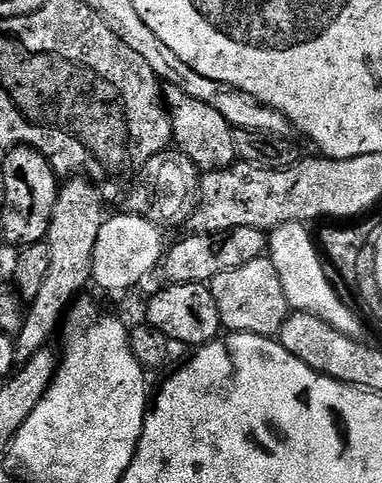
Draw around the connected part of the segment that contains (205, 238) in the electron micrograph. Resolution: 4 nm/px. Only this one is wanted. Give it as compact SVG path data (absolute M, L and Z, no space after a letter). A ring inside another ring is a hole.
M232 228L228 232L215 234L187 233L174 247L164 254L167 283L192 284L200 282L208 284L220 272L228 272L231 268L240 268L240 264L248 264L251 260L263 257L268 250L267 231L256 228Z

